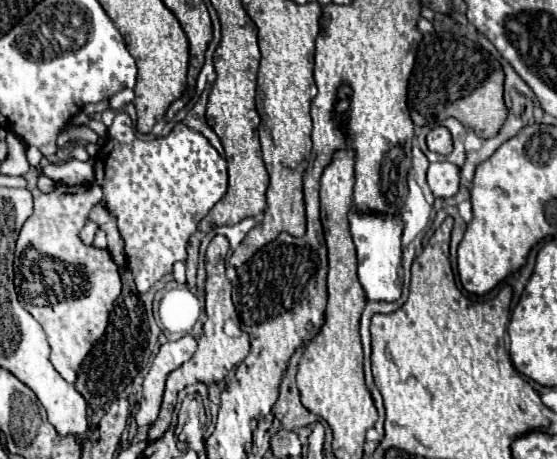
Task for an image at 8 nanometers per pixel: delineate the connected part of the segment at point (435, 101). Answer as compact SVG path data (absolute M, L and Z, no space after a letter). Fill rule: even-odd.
M426 33L416 51L416 63L408 83L410 117L416 127L454 117L480 139L490 139L500 131L506 117L502 83L504 73L498 59L480 43L454 33Z

